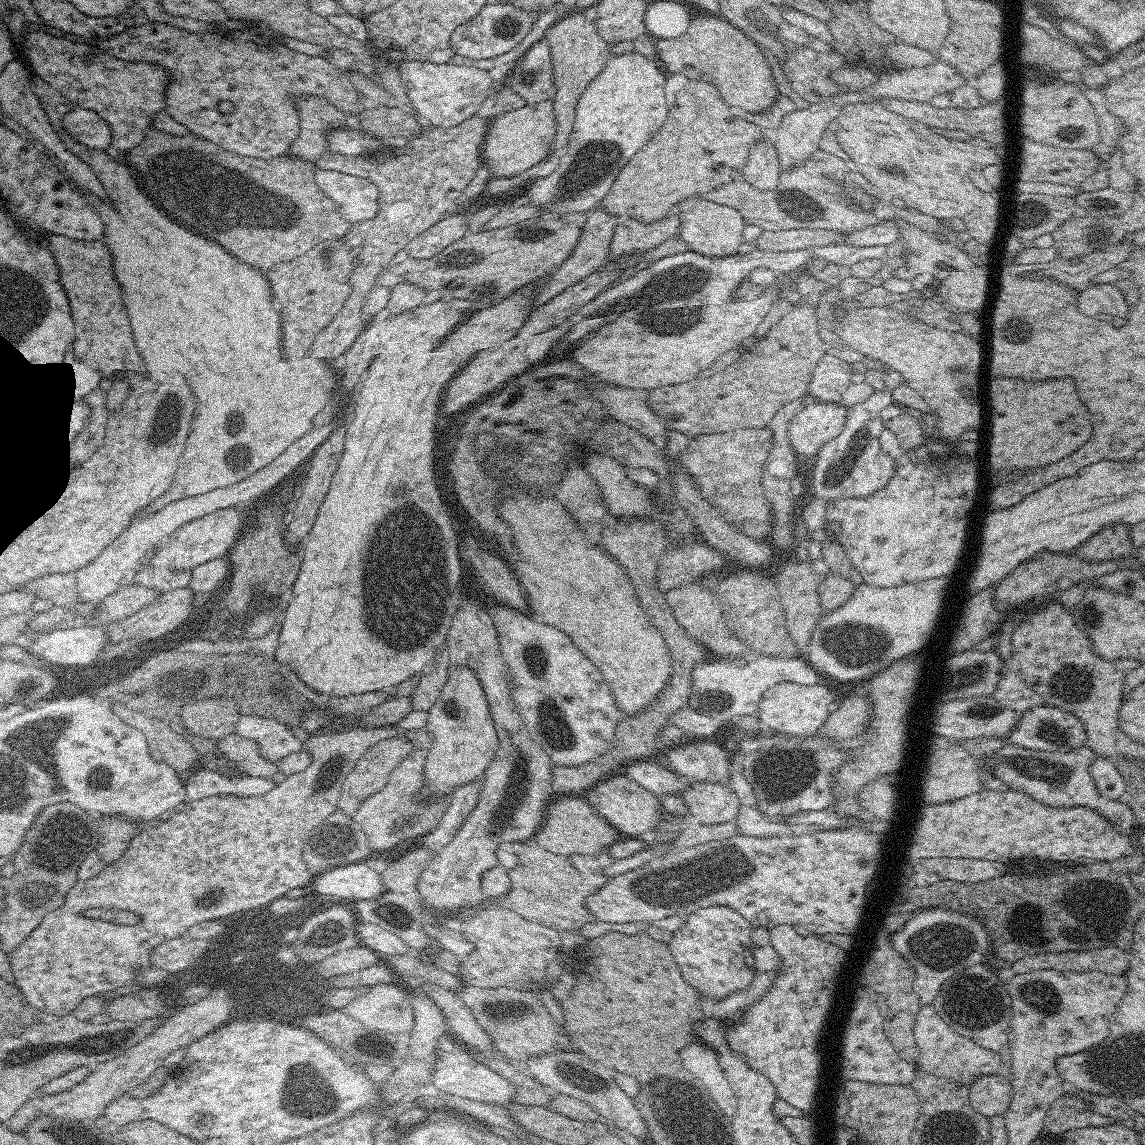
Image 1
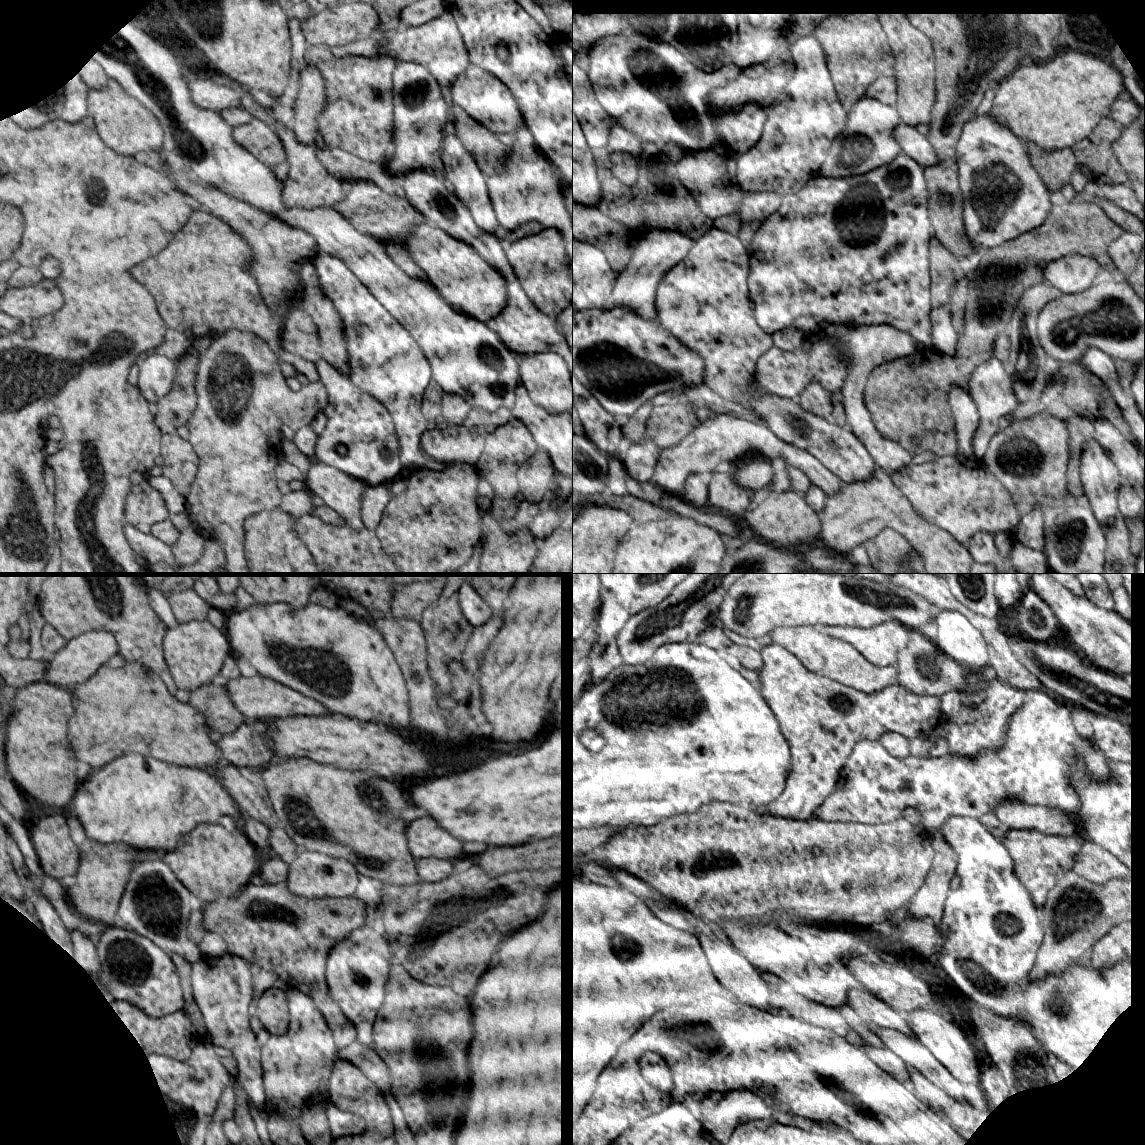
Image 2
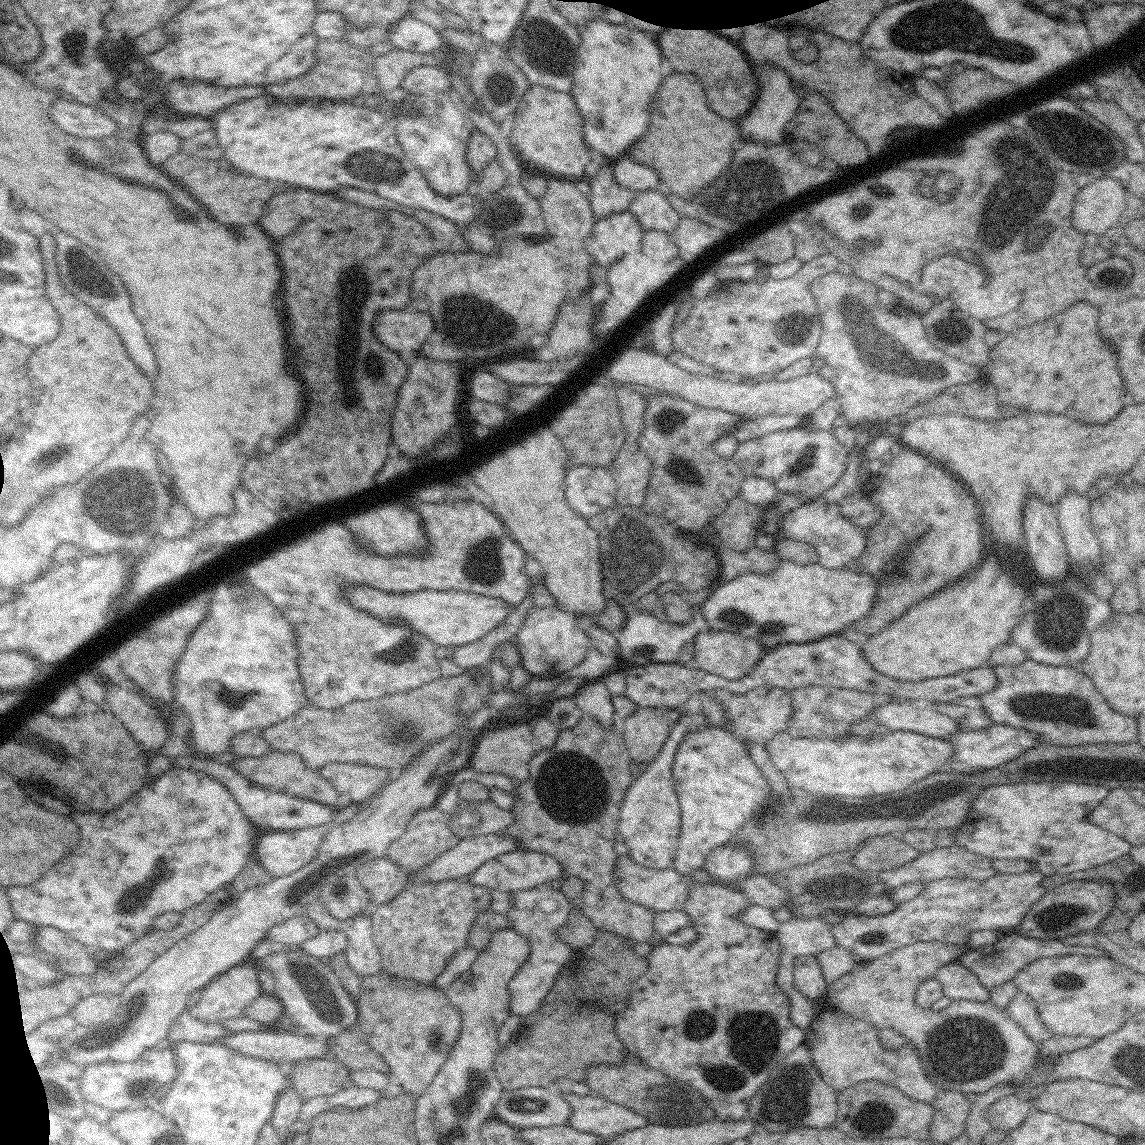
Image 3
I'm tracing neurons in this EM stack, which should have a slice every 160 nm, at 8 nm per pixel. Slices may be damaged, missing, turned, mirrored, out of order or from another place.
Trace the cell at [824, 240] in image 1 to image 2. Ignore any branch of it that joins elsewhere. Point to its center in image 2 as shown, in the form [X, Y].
[187, 605]

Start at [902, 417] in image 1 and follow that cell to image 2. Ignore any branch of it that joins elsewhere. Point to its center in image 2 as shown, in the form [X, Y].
[243, 399]

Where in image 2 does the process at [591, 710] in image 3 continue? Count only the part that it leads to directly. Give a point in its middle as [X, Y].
[723, 437]

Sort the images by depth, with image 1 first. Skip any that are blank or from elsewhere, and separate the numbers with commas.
1, 2, 3

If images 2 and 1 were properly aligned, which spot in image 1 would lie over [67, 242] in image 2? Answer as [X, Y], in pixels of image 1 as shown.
[1138, 336]

